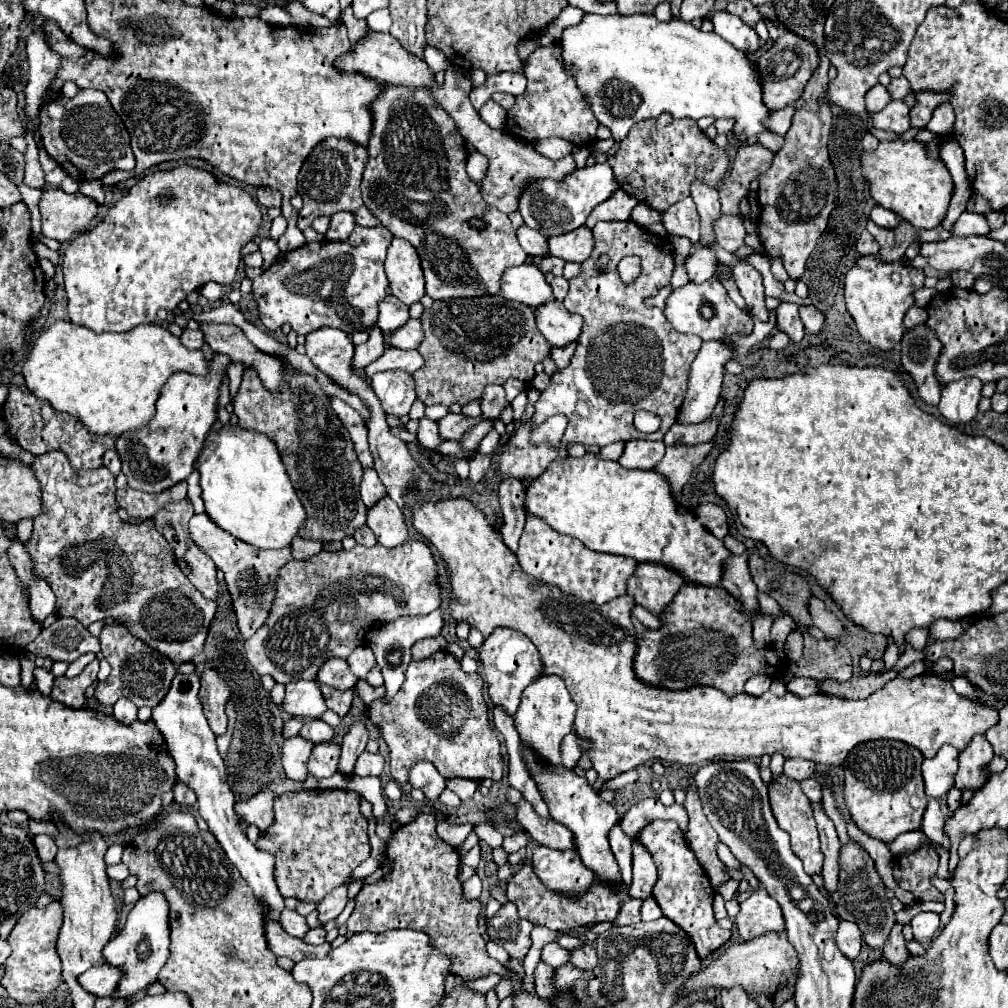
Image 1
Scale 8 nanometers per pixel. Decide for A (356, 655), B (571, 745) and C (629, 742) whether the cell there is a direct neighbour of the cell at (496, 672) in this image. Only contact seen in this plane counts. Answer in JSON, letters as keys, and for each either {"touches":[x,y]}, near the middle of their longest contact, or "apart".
{"A":"apart","B":"apart","C":{"touches":[527,637]}}

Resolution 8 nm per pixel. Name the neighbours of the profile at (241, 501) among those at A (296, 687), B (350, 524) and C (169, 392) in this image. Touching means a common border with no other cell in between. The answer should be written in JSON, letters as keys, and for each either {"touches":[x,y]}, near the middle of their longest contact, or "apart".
{"A":"apart","B":{"touches":[285,470]},"C":{"touches":[202,446]}}

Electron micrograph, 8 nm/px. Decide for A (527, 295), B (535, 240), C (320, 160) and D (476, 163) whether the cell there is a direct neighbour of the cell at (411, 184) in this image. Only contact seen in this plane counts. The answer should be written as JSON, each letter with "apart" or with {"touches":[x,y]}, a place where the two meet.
{"A":{"touches":[508,267]},"B":{"touches":[520,245]},"C":{"touches":[362,174]},"D":{"touches":[473,180]}}

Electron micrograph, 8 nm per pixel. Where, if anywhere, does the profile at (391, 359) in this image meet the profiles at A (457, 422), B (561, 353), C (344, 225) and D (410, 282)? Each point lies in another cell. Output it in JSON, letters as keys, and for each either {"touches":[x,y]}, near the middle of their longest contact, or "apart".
{"A":"apart","B":"apart","C":"apart","D":"apart"}

